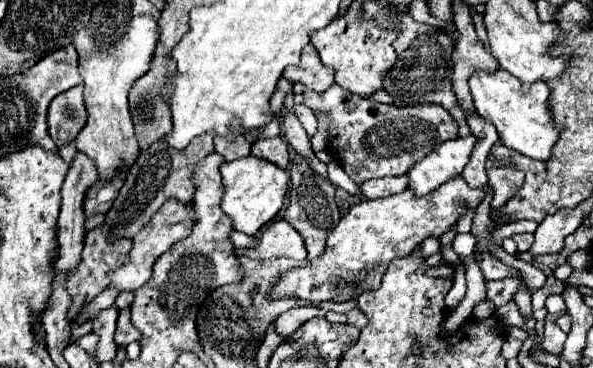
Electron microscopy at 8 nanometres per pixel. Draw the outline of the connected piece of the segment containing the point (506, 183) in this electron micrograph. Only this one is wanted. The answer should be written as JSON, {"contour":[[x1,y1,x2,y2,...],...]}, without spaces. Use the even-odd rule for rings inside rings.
{"contour":[[489,157,487,159,487,177,489,177,493,191,497,191,491,203,497,205,497,199,509,199,515,195,515,191,523,185,525,175,523,175,523,171,511,171,505,167,495,167,493,159]]}

